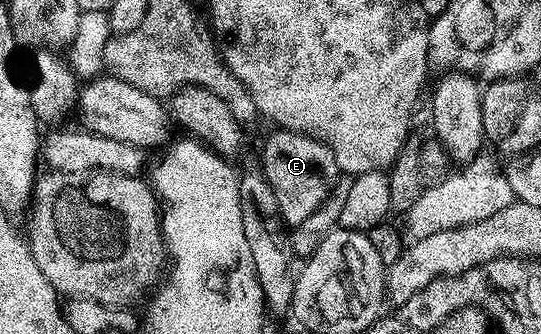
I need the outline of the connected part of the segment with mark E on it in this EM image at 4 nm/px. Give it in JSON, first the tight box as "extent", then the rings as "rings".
{"extent":[259,129,339,228],"rings":[[[273,129],[266,137],[259,170],[265,174],[265,180],[275,193],[282,224],[290,228],[299,227],[321,207],[326,198],[334,194],[333,186],[339,178],[335,153],[331,153],[323,141],[288,129]]]}

